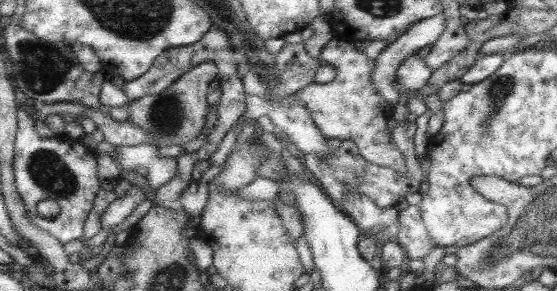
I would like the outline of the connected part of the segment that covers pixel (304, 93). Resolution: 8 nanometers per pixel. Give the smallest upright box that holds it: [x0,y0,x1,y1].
[293,36,404,164]

